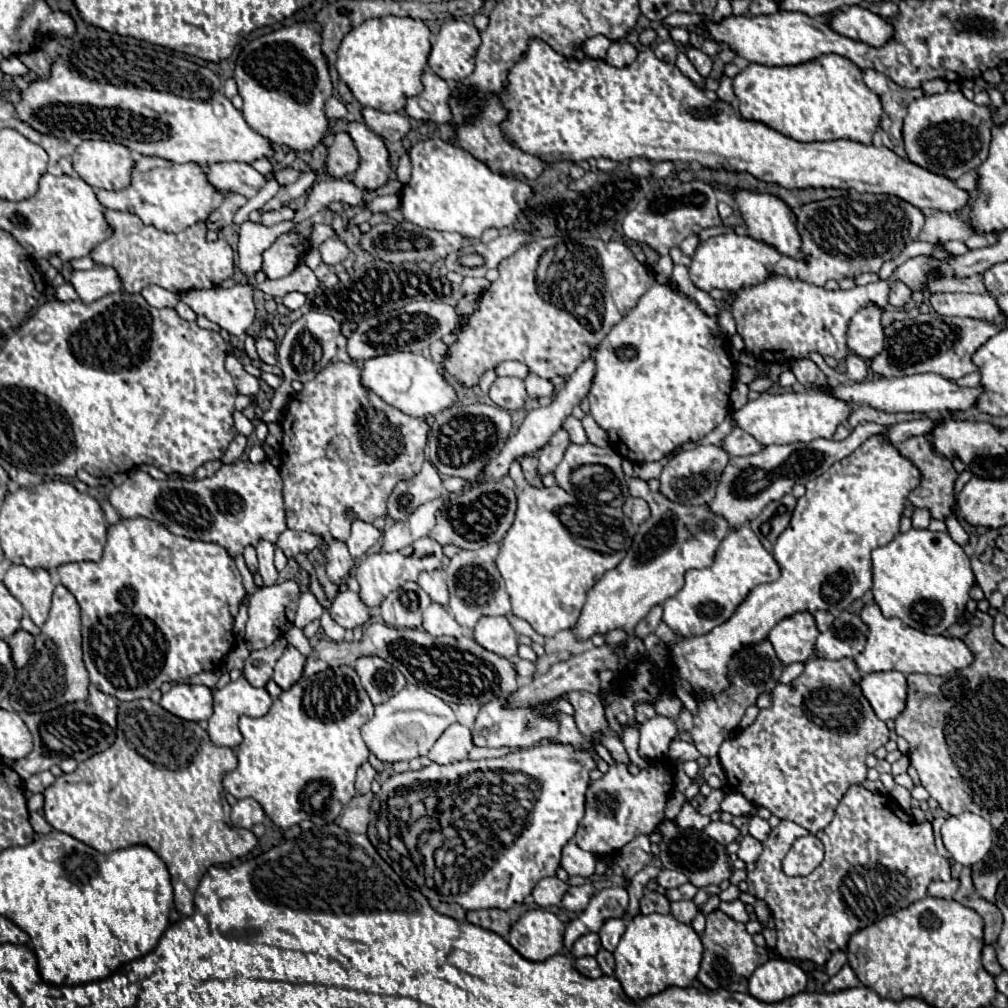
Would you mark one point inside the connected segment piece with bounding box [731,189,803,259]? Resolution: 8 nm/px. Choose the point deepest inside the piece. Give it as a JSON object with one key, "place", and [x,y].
{"place":[767,218]}

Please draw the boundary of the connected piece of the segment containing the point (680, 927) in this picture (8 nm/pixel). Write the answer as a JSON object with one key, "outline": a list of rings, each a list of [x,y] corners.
{"outline":[[[635,915],[631,923],[627,925],[617,949],[615,949],[615,977],[623,985],[623,991],[631,999],[645,999],[649,995],[661,993],[667,987],[689,987],[693,979],[697,977],[699,963],[701,963],[701,953],[703,945],[699,935],[691,925],[679,923],[673,915]]]}

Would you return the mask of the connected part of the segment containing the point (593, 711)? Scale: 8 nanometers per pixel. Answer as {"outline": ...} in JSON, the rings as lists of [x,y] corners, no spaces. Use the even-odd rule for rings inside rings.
{"outline":[[[569,691],[561,697],[555,697],[553,703],[557,703],[559,699],[567,699],[577,709],[577,727],[587,739],[601,741],[615,759],[629,765],[631,773],[639,773],[639,767],[629,761],[627,751],[621,743],[621,737],[609,729],[607,719],[605,719],[605,709],[603,709],[599,695],[585,693],[585,691]]]}

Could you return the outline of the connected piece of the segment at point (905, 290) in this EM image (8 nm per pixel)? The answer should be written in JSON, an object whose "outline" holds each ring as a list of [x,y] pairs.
{"outline":[[[895,281],[893,283],[893,305],[895,307],[903,307],[911,301],[911,289],[903,283],[903,281]]]}

